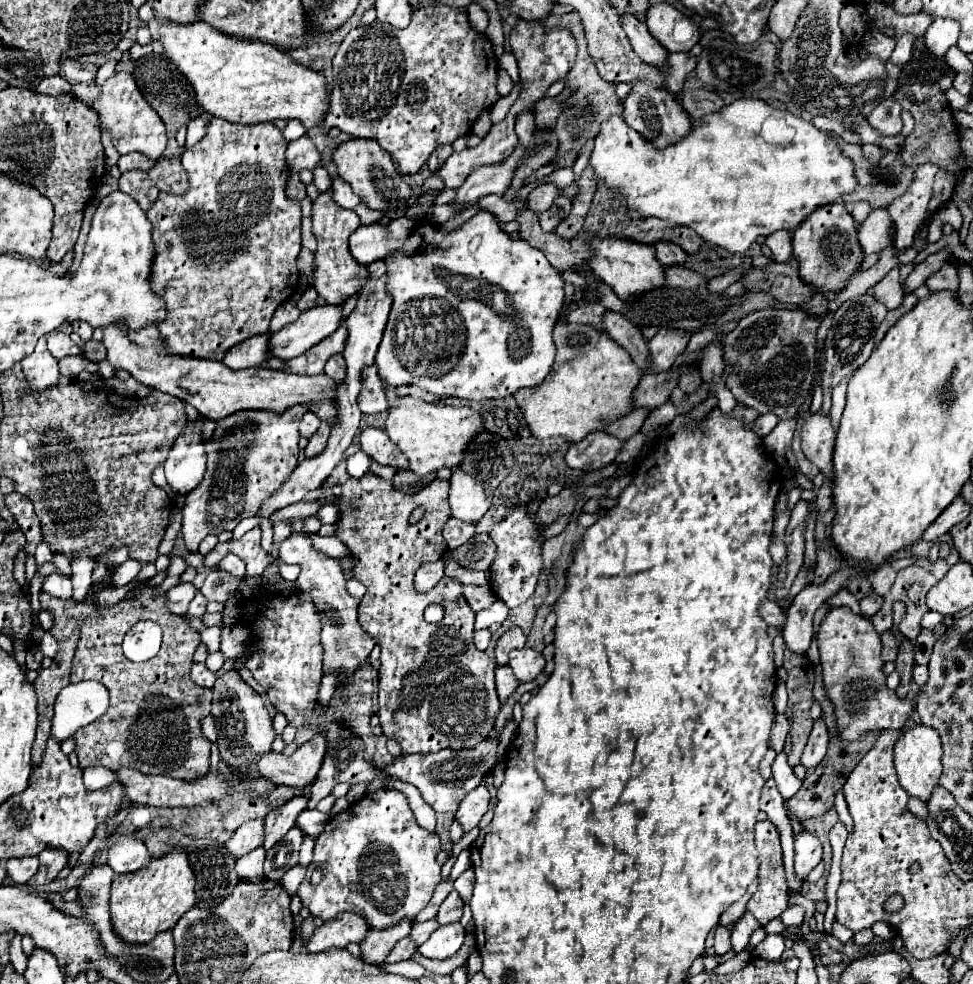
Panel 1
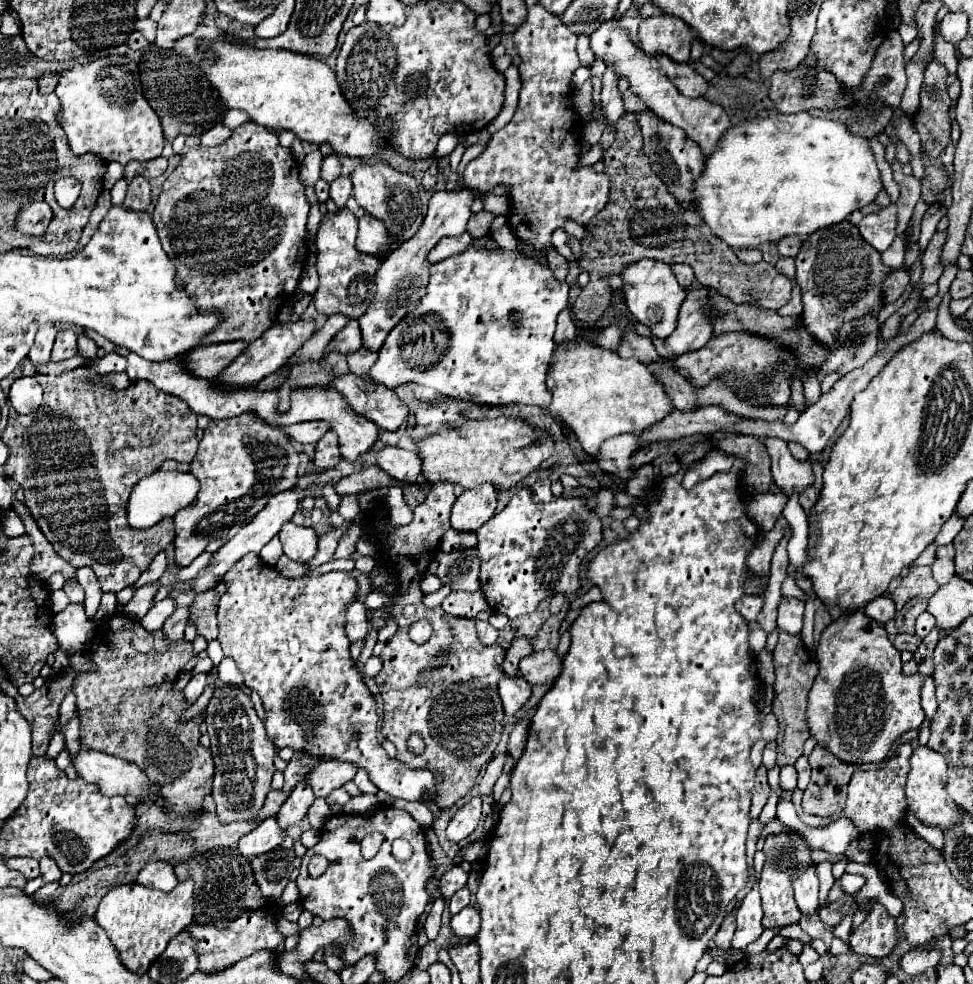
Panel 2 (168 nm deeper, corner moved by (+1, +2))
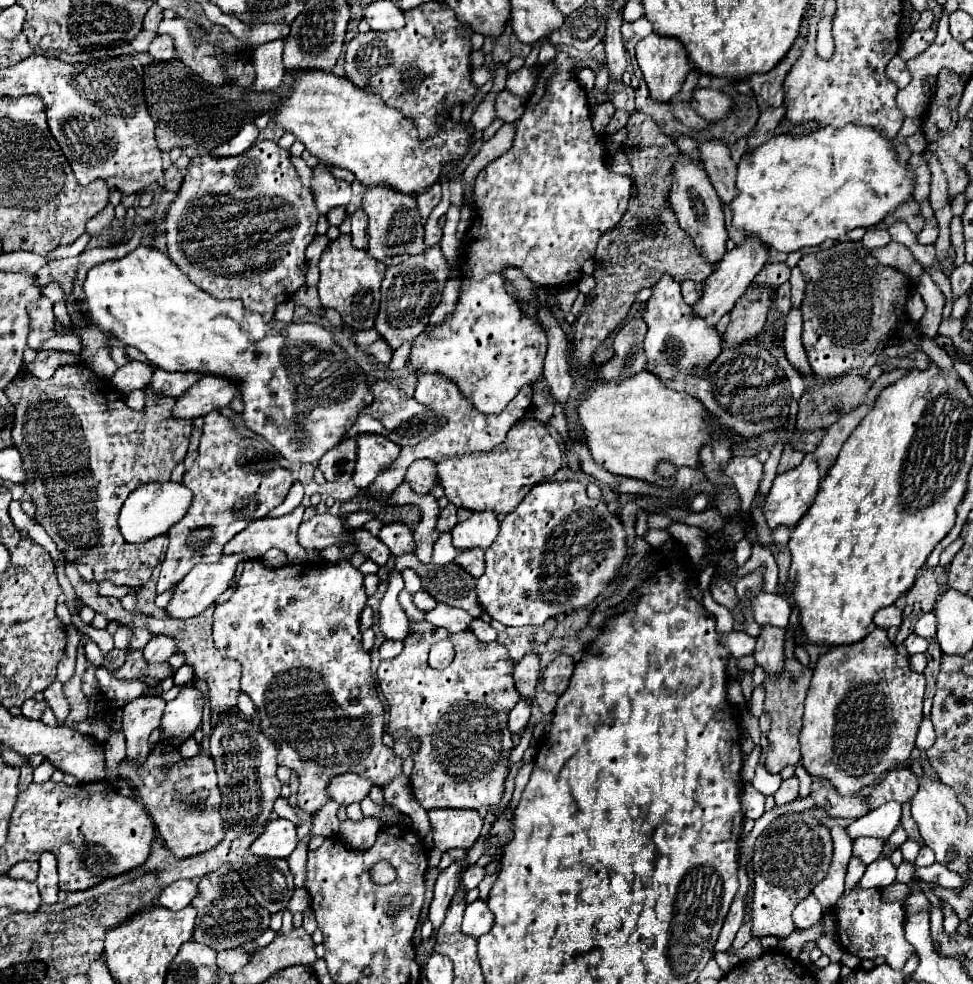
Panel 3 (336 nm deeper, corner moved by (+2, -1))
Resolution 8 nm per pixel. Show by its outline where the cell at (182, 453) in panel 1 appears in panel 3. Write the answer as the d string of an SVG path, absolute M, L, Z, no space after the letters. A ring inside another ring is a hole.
M166 481L166 483L148 483L138 487L136 491L130 493L126 503L122 505L120 517L118 517L118 527L120 533L128 543L146 543L152 537L168 533L168 529L184 517L188 511L188 505L192 501L192 491L184 489L184 485Z

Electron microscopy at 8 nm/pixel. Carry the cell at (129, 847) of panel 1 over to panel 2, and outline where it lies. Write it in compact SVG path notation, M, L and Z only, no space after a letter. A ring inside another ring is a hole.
M151 860L143 866L143 870L139 870L137 884L149 886L149 888L159 888L159 890L171 890L177 884L177 878L173 874L173 866L161 860Z

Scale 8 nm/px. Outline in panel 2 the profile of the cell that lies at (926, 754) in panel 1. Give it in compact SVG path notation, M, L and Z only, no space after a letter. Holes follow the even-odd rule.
M917 746L909 758L909 774L907 774L907 802L909 810L917 814L919 820L931 826L939 826L945 830L947 826L953 826L957 822L957 804L945 790L947 782L947 764L945 758L931 750L929 746Z

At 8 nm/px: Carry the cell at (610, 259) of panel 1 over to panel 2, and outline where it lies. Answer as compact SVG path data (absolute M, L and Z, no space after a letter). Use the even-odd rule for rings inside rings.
M643 258L641 262L633 262L633 264L625 266L625 270L621 272L621 278L623 278L623 294L625 294L629 312L641 324L645 324L653 336L667 338L677 326L679 306L687 296L687 292L679 286L677 278L673 276L669 264L665 264L661 260Z

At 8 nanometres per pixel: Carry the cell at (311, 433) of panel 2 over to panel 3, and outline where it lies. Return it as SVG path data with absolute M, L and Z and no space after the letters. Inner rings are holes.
M376 381L372 385L372 393L374 393L374 403L368 405L368 409L360 411L356 425L348 431L350 437L362 435L362 433L376 433L376 435L388 437L400 447L412 447L428 439L438 429L438 415L430 411L426 405L418 403L416 399L406 397L406 393L400 387L388 381Z

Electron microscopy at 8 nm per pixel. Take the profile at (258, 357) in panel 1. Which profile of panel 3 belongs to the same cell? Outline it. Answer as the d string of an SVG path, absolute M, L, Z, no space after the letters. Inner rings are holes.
M154 369L148 385L158 397L180 397L180 393L186 393L198 377L198 373L170 373L164 369Z

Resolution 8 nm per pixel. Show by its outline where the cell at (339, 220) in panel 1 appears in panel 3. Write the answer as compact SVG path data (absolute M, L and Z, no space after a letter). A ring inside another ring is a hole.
M340 235L334 243L330 243L326 253L322 253L318 267L320 267L320 283L318 283L320 303L324 307L336 309L348 327L356 331L372 329L380 307L380 283L384 279L386 267L380 265L380 261L368 257L366 251L352 247L348 235Z

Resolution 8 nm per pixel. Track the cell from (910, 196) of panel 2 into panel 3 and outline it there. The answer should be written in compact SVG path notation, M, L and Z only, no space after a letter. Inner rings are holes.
M916 131L914 135L910 135L910 137L906 139L906 143L908 143L908 147L910 147L911 154L923 152L928 145L928 141L926 141L926 137L924 137L922 131Z

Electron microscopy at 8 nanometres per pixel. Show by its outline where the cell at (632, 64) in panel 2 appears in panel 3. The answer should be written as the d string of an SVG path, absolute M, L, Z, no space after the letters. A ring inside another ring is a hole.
M708 141L700 145L704 169L724 203L730 203L736 195L736 163L730 157L730 147L720 141Z

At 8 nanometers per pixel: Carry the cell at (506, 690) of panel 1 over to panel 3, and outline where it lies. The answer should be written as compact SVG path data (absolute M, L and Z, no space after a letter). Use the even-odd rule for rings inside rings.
M522 699L508 715L508 729L516 735L528 725L528 719L530 719L530 701Z

